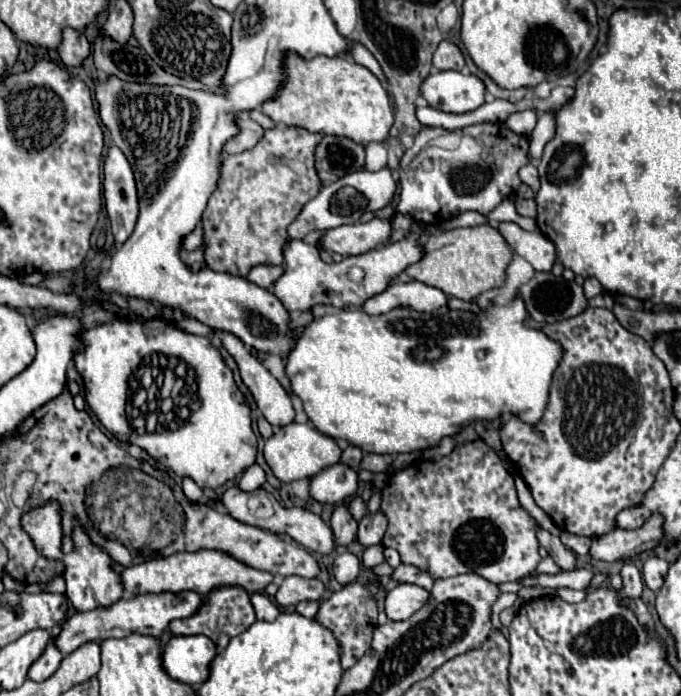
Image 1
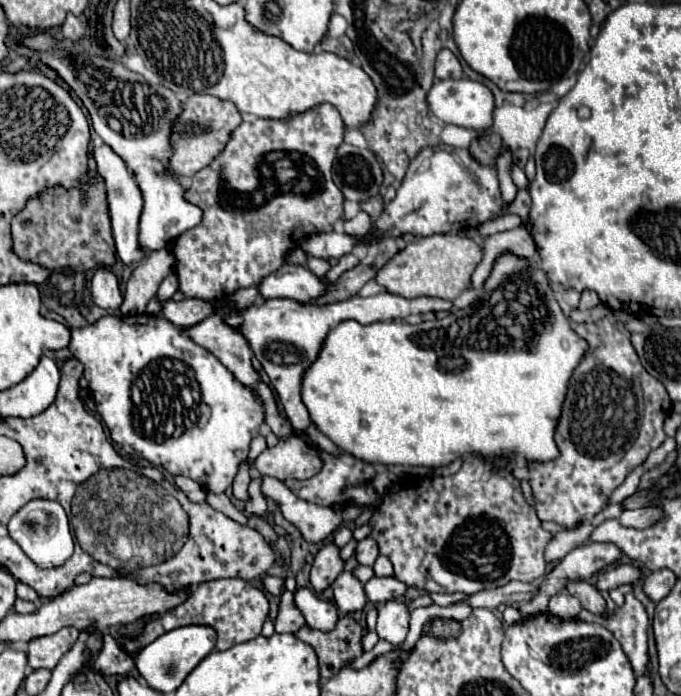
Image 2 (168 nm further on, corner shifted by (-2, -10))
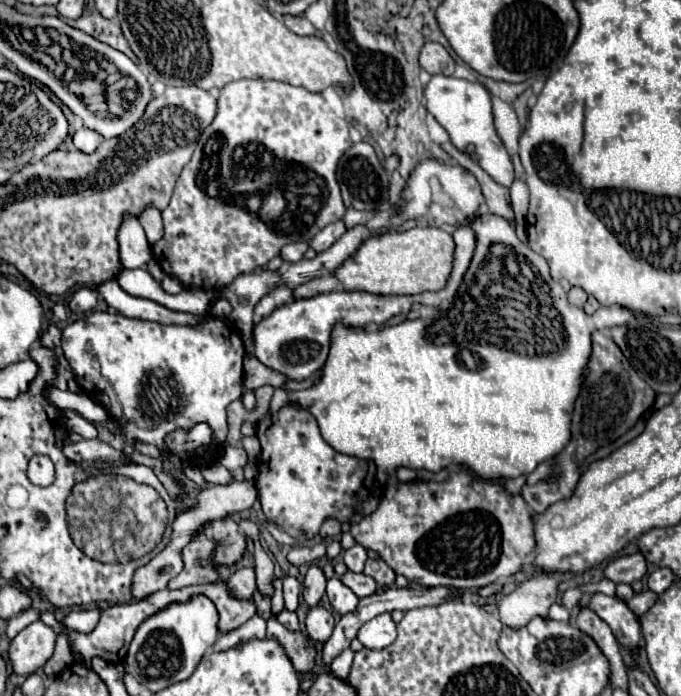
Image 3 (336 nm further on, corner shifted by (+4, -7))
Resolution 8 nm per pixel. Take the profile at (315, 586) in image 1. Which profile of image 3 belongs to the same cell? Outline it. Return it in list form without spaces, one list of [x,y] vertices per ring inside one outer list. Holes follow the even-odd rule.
[[[312,607],[306,615],[306,631],[312,641],[326,641],[334,631],[334,617],[324,607]]]

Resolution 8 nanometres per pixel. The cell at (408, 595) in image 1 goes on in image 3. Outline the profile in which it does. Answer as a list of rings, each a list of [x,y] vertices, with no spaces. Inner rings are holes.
[[[380,613],[368,623],[364,623],[358,631],[358,639],[368,649],[384,649],[396,639],[396,623],[392,621],[390,613]]]

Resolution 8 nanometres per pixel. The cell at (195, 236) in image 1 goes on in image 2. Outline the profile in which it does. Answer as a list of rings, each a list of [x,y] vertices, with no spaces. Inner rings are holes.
[[[168,250],[150,252],[146,262],[138,266],[130,276],[120,312],[122,314],[142,314],[146,310],[146,304],[156,296],[160,282],[172,270],[174,270],[174,256]]]

